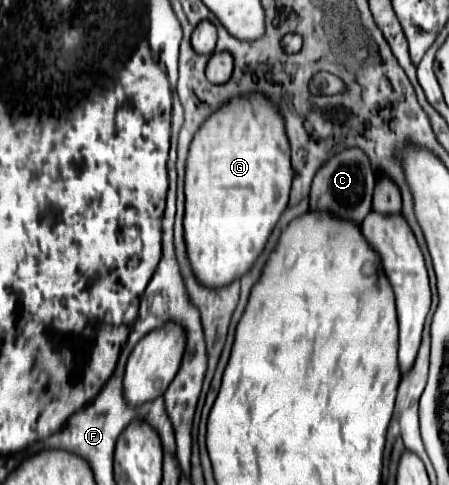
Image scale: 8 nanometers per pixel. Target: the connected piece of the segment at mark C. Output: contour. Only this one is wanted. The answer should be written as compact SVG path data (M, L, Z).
M345 149L323 163L323 167L315 173L311 185L311 209L313 211L331 211L341 219L355 221L357 225L371 211L373 187L375 187L375 171L371 167L369 157L361 149Z

